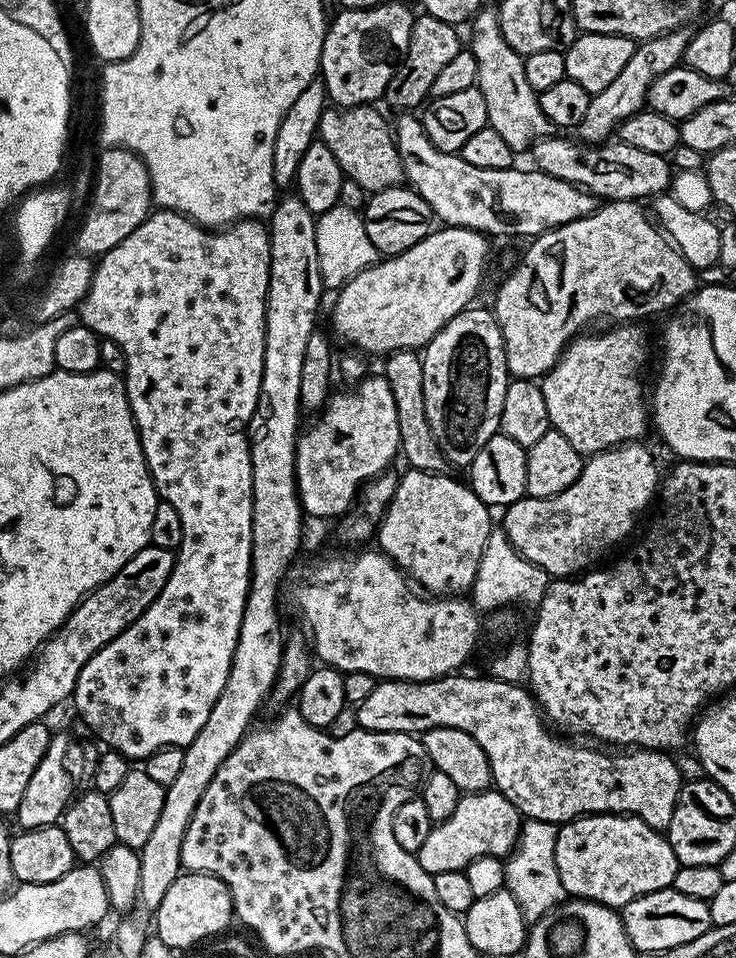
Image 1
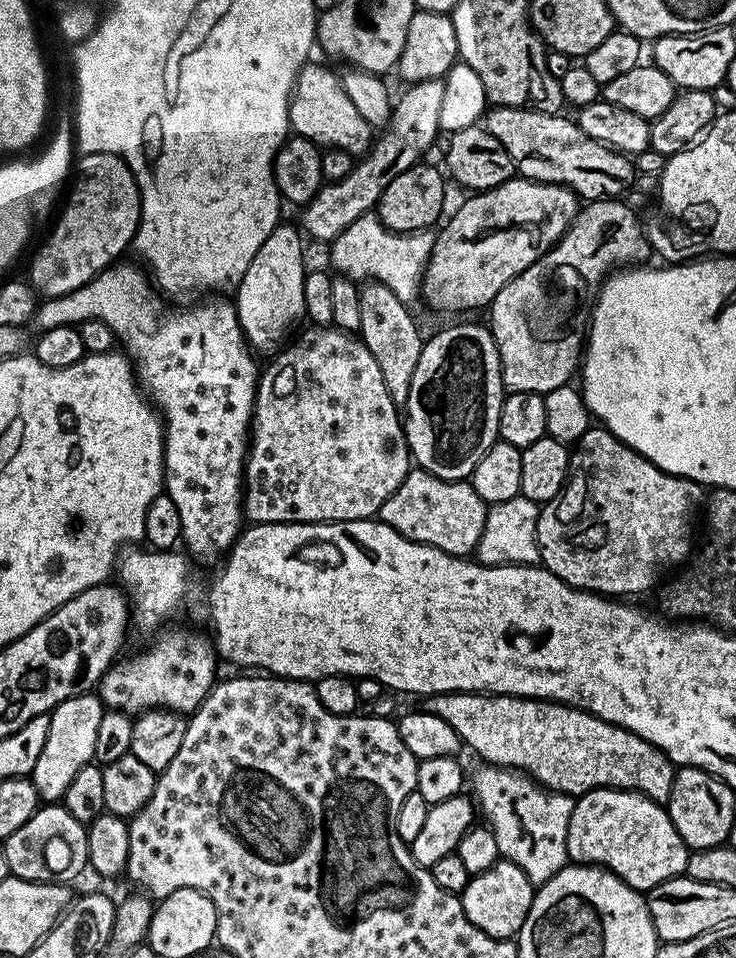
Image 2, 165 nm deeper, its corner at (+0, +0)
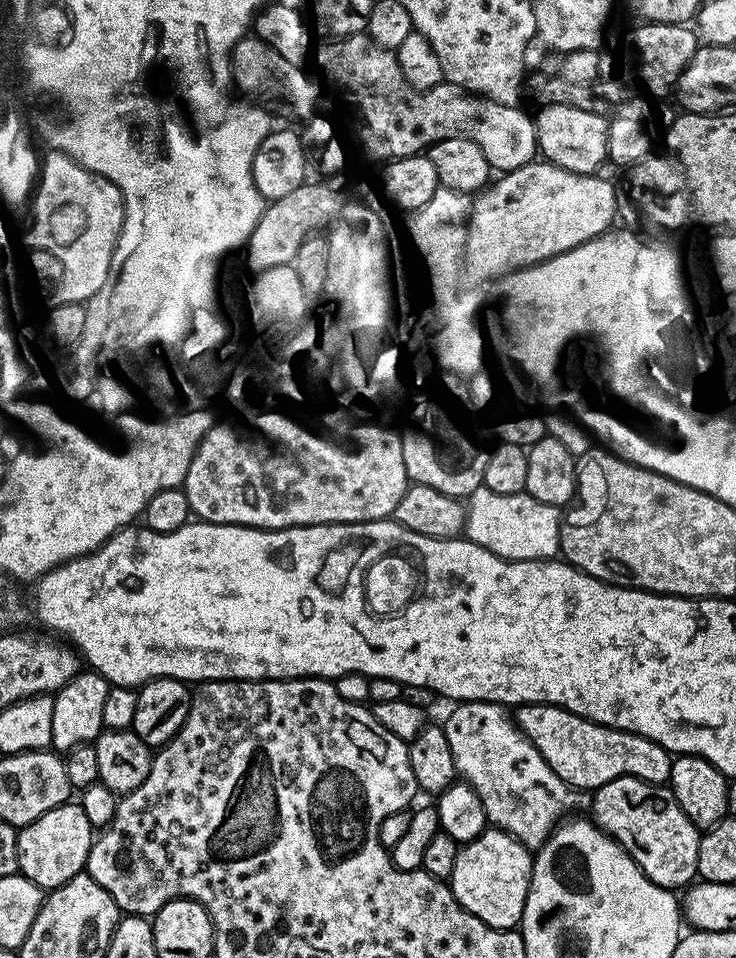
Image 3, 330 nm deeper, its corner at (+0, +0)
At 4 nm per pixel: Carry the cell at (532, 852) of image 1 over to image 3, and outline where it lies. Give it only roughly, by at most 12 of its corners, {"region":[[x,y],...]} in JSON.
{"region":[[504,713],[442,721],[491,827],[539,850],[573,789]]}

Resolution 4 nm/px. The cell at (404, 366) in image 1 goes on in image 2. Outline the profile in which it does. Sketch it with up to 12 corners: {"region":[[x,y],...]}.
{"region":[[377,280],[359,285],[359,339],[386,394],[408,403],[425,337],[409,305]]}

